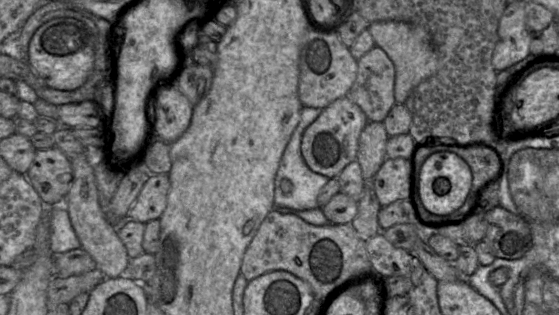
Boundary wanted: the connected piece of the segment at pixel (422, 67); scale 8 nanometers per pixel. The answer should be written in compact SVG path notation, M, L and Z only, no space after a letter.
M399 21L372 22L368 29L374 39L375 46L382 48L394 64L395 101L404 104L412 90L432 76L438 68L439 57L431 37L424 27Z

